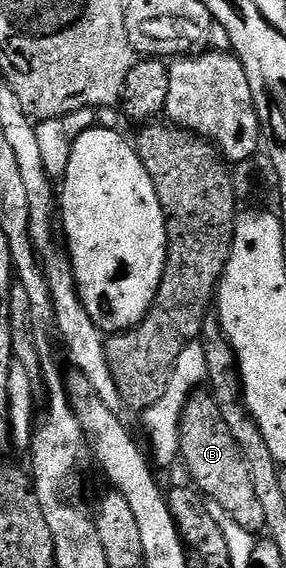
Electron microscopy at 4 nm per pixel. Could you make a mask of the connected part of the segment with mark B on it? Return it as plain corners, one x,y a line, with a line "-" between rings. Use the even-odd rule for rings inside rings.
210,393
201,394
191,396
180,417
178,454
183,457
183,463
191,474
190,482
208,500
221,505
229,517
241,525
241,529
252,533
262,532
265,528
265,513
253,489
241,449
237,449
237,441
233,441
233,433
229,433
229,425
225,425
225,417
221,417
221,409
217,409
214,397

